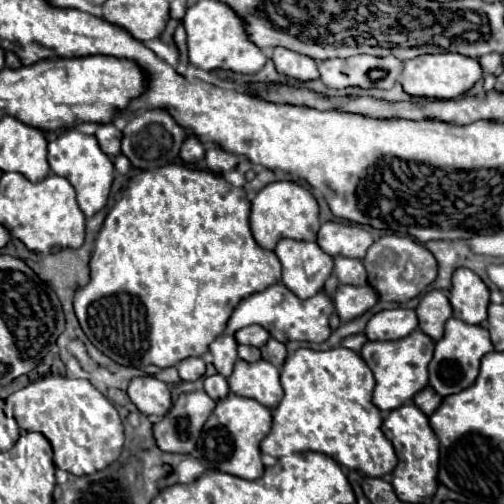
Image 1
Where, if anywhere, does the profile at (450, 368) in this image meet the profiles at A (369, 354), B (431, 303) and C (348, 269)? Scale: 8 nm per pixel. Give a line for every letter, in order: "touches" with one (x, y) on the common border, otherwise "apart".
A: touches (429, 362)
B: touches (443, 329)
C: apart

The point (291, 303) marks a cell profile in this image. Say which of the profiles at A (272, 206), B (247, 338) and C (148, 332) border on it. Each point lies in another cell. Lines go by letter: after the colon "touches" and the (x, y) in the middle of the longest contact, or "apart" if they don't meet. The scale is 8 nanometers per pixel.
A: apart
B: touches (255, 324)
C: touches (247, 296)

